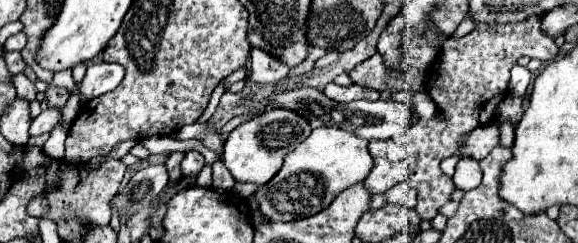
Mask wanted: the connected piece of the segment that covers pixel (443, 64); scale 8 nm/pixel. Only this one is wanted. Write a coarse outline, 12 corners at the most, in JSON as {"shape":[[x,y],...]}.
{"shape":[[540,18],[448,38],[428,94],[442,118],[402,136],[432,220],[456,190],[440,162],[488,124],[522,56],[559,50]]}

